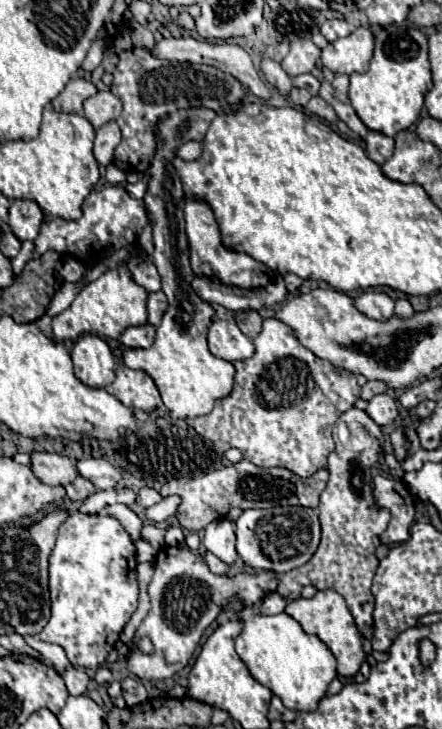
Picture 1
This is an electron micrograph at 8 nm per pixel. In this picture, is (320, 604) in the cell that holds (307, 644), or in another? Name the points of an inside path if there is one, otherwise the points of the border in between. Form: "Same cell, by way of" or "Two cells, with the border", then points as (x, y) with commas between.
Two cells, with the border (284, 612), (293, 617), (295, 621), (298, 621), (305, 630), (305, 633), (316, 635), (329, 647), (337, 660), (336, 670), (339, 677)

